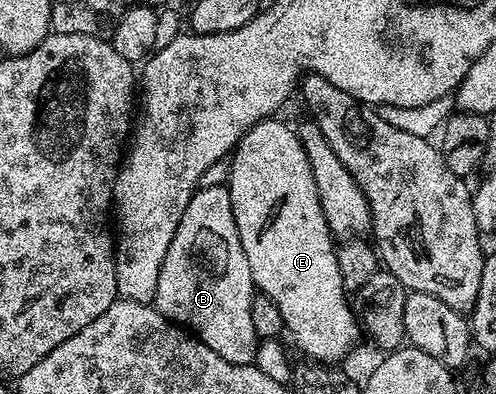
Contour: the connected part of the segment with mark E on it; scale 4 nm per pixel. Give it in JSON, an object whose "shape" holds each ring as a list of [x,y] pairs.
{"shape":[[[280,118],[259,120],[236,143],[231,153],[232,169],[228,172],[226,187],[234,206],[234,222],[238,226],[238,238],[250,262],[252,283],[263,295],[278,306],[285,329],[296,339],[296,344],[312,362],[340,362],[352,348],[352,343],[362,336],[358,317],[345,291],[342,274],[339,273],[337,245],[322,214],[322,202],[318,198],[318,186],[314,182],[314,170],[306,158],[297,129],[283,124]]]}

